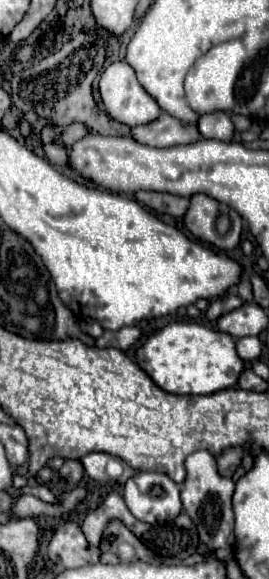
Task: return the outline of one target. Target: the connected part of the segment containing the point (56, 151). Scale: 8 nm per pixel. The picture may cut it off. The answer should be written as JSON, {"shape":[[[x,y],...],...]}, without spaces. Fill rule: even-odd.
{"shape":[[[50,143],[50,145],[42,145],[44,153],[48,155],[48,159],[56,165],[68,165],[68,151],[64,151],[58,143]]]}

